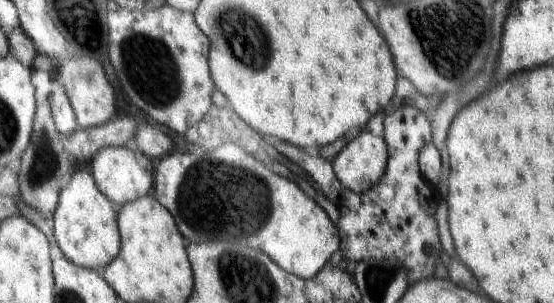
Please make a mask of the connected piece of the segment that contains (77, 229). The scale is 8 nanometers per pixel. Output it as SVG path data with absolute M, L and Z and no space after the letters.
M72 170L71 180L59 191L52 219L59 254L77 266L103 270L119 254L121 241L117 216L109 204L109 198L99 190L93 174L85 170Z

